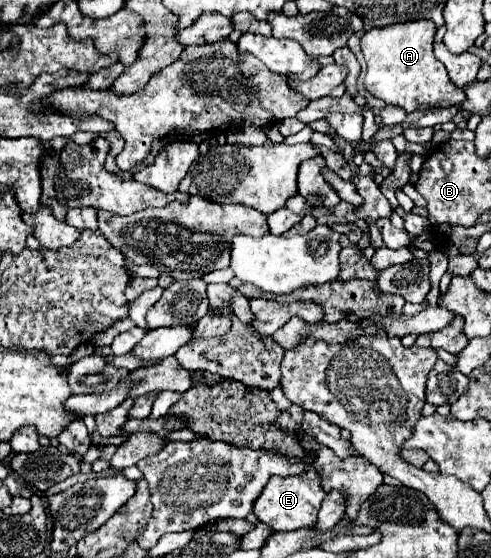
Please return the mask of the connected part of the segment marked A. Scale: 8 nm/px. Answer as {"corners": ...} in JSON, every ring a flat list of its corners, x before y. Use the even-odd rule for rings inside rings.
{"corners":[[413,20,365,32,361,38,361,50,367,62,367,92,385,104,401,106,407,112,461,104,465,100,463,90,449,80,445,66,433,56,433,36,435,24,431,20]]}

